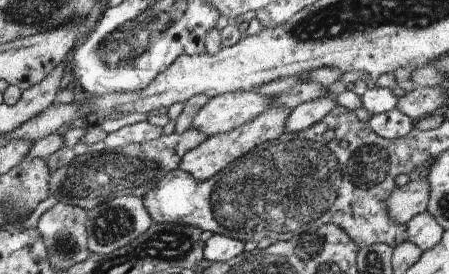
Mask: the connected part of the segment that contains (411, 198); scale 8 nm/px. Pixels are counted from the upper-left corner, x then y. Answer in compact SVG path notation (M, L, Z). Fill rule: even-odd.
M427 178L410 181L391 192L387 211L394 222L405 225L411 218L427 210L428 199Z

